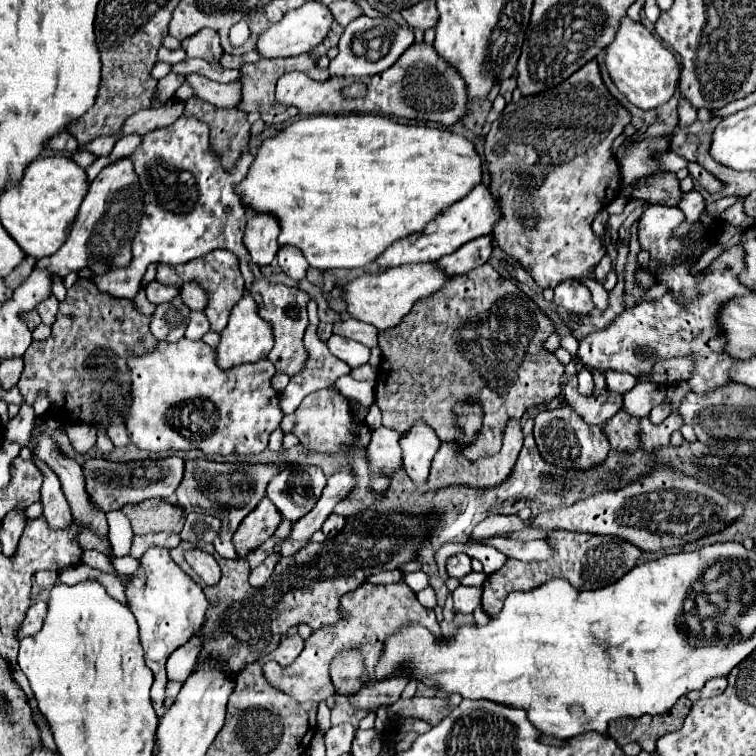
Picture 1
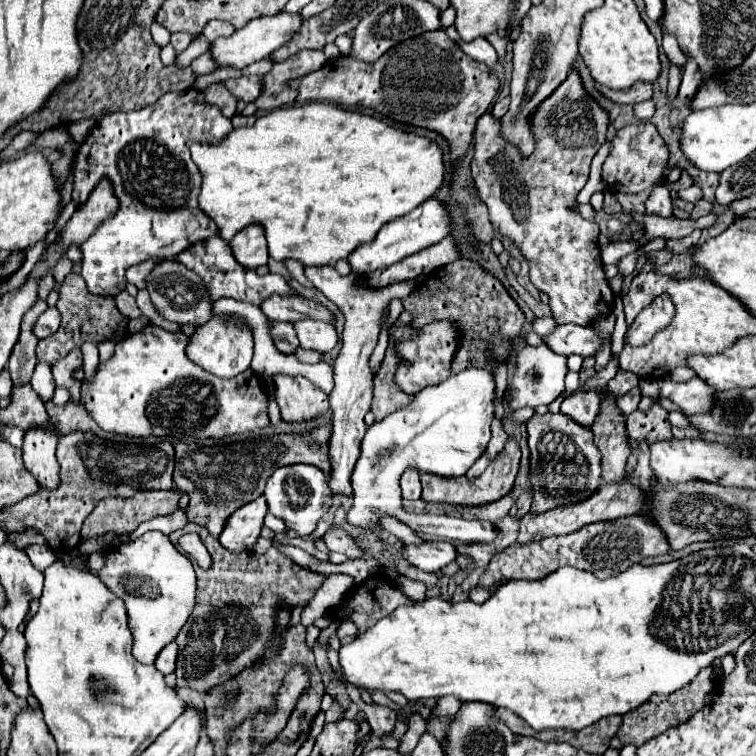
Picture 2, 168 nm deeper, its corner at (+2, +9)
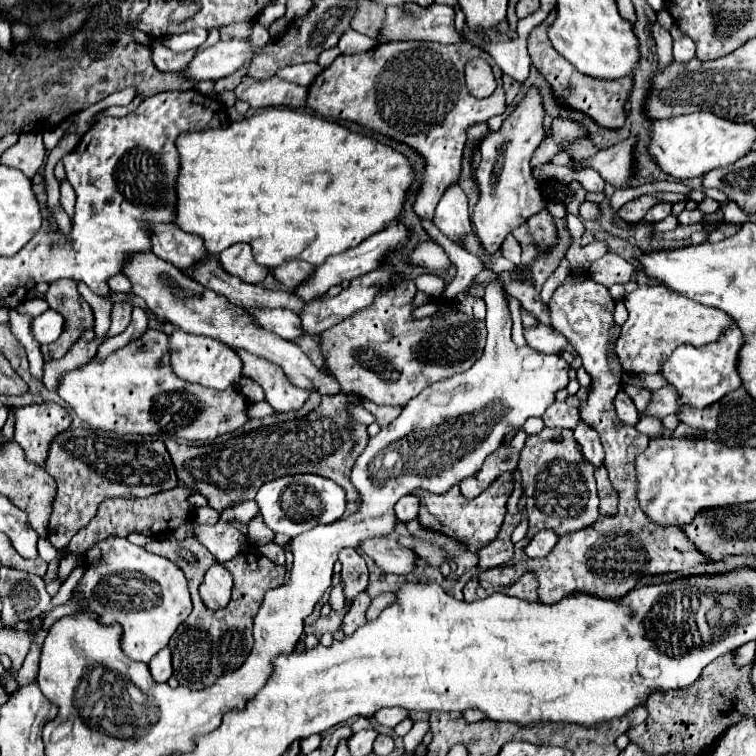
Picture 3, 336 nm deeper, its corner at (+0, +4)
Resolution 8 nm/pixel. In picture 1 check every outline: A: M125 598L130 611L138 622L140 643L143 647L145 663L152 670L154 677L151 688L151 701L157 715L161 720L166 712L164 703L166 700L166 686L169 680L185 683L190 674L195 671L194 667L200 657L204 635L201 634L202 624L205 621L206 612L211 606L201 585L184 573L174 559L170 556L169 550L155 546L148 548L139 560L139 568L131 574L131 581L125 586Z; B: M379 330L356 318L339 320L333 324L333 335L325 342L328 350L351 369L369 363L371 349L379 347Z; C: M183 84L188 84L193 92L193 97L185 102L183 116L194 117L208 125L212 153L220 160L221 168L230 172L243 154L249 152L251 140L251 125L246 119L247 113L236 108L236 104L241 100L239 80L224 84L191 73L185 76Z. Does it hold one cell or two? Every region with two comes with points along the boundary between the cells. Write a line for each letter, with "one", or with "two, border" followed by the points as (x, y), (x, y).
A: two, border (200, 634), (193, 635), (167, 658), (164, 668), (168, 680)
B: two, border (333, 334), (341, 334), (344, 337), (361, 342), (370, 350)
C: two, border (193, 96), (210, 102), (213, 105), (235, 108)

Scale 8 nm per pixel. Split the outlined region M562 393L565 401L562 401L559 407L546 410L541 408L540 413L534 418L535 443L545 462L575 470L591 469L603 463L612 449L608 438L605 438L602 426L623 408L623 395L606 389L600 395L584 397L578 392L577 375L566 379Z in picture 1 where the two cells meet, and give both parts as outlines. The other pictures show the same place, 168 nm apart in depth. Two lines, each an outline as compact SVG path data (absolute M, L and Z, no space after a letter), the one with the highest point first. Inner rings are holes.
M577 375L566 379L562 393L565 397L564 402L592 426L603 426L619 409L623 408L623 395L617 392L606 389L600 395L592 394L590 397L581 395L578 392Z
M564 401L555 409L541 408L539 412L534 418L533 432L535 443L545 462L575 470L587 470L607 459L612 448L609 446L608 438L605 438L602 426L586 423L584 418L577 415Z

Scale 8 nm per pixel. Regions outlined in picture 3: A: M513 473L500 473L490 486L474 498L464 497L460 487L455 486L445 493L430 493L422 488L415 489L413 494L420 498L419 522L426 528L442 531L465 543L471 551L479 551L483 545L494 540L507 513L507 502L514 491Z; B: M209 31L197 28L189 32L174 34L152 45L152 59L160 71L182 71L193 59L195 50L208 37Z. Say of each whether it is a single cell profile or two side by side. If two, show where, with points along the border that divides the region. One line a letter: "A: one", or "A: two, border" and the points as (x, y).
A: one
B: two, border (160, 42), (175, 52), (194, 50)

